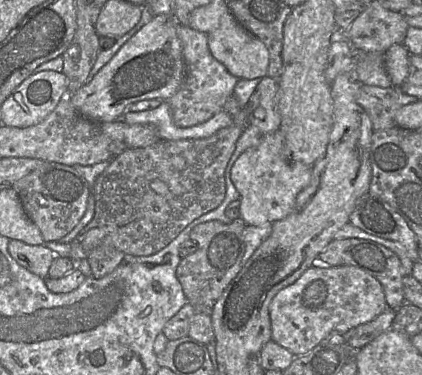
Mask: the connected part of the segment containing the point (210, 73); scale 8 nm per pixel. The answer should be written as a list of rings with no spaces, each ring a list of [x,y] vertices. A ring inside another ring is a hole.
[[[177,24],[176,32],[182,45],[185,75],[180,88],[167,102],[171,108],[173,122],[186,128],[206,122],[222,111],[228,98],[233,95],[239,79],[212,56],[206,34],[180,24]]]

